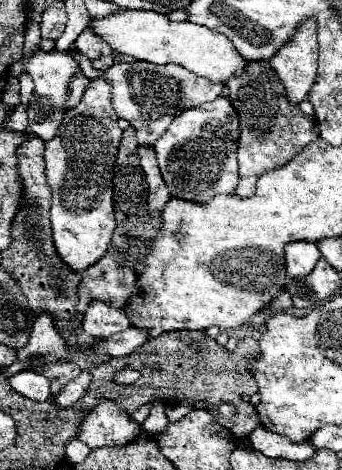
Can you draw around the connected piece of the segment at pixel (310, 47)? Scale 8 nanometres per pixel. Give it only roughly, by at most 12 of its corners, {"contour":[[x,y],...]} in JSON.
{"contour":[[316,20],[270,58],[292,104],[316,78]]}

